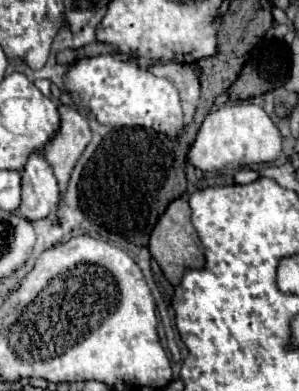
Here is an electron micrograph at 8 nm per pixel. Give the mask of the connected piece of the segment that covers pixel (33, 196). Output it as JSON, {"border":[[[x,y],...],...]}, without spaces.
{"border":[[[34,150],[22,170],[22,204],[20,214],[28,220],[38,220],[58,206],[58,182],[54,170],[42,150]]]}

